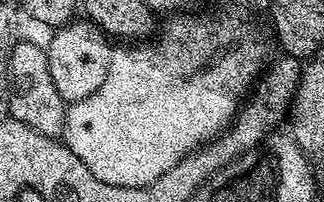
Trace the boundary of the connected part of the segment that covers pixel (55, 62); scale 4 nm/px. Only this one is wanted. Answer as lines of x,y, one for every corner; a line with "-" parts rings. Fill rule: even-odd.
86,18
72,19
56,27
54,32
55,37
49,42
46,41
45,47
49,74
53,74
53,86
57,86
57,94
61,94
65,102
89,98
89,94
93,94
93,90
97,90
101,82
105,82
105,74
109,74
109,62
113,51
112,41
107,33

